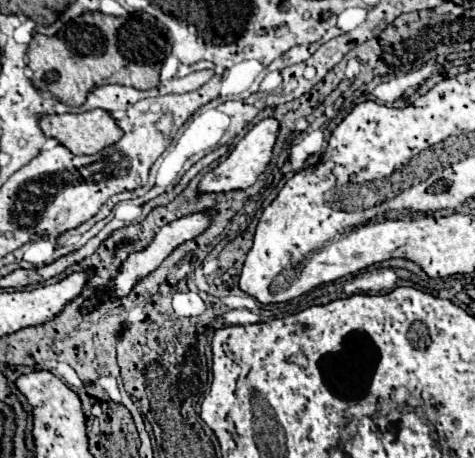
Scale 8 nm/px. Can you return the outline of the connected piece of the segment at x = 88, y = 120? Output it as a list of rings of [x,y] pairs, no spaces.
[[[90,110],[82,114],[52,114],[40,122],[46,136],[62,142],[76,156],[96,154],[116,144],[124,134],[106,110]]]

